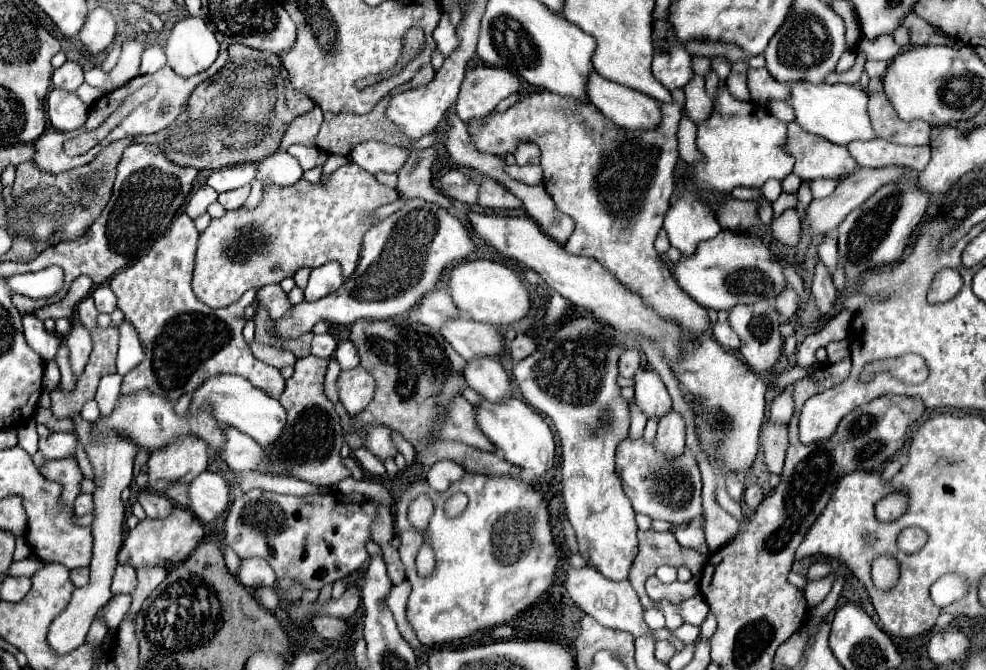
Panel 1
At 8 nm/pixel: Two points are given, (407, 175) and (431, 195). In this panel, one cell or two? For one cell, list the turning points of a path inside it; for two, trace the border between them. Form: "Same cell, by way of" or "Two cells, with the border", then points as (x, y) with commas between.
Same cell, by way of (413, 189)

